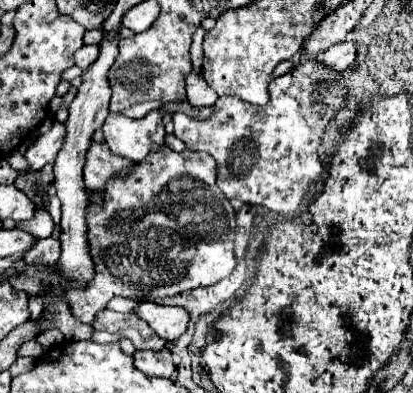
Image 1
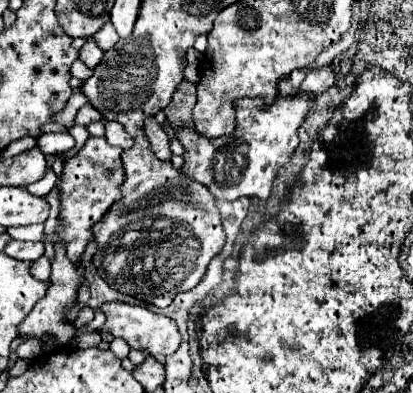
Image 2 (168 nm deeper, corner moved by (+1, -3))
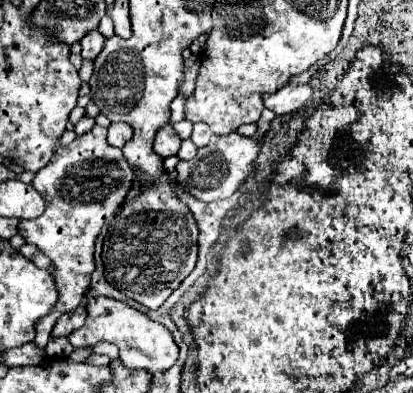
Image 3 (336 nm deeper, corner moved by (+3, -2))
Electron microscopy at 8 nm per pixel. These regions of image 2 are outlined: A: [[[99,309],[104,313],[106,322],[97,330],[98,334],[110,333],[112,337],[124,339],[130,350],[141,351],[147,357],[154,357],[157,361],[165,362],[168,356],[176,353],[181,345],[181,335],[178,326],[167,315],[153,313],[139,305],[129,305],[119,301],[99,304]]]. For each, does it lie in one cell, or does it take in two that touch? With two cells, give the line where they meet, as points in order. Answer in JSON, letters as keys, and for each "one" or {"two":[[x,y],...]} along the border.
{"A":"one"}

